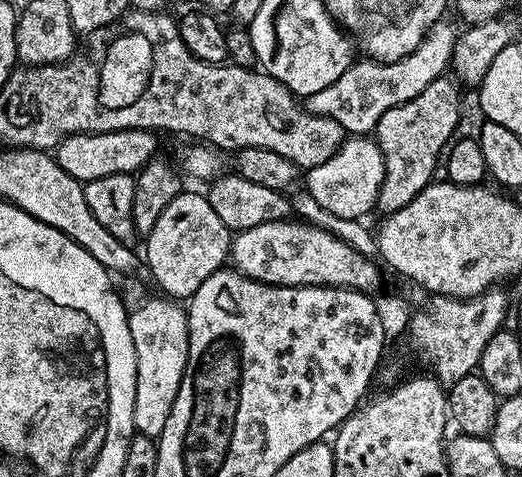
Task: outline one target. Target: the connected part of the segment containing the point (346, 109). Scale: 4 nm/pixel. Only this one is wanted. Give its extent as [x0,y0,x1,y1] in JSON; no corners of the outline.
[304,19,459,135]

